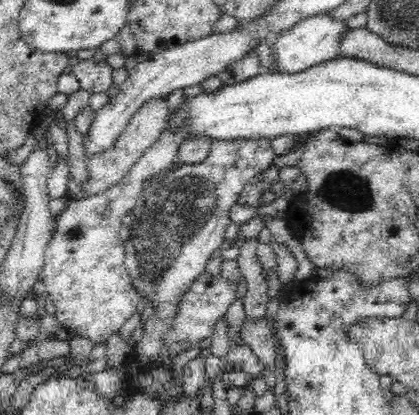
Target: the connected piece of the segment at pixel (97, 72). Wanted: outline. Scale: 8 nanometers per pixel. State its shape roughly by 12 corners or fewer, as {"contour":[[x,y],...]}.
{"contour":[[105,58],[72,67],[80,88],[98,100],[109,89],[114,69]]}

